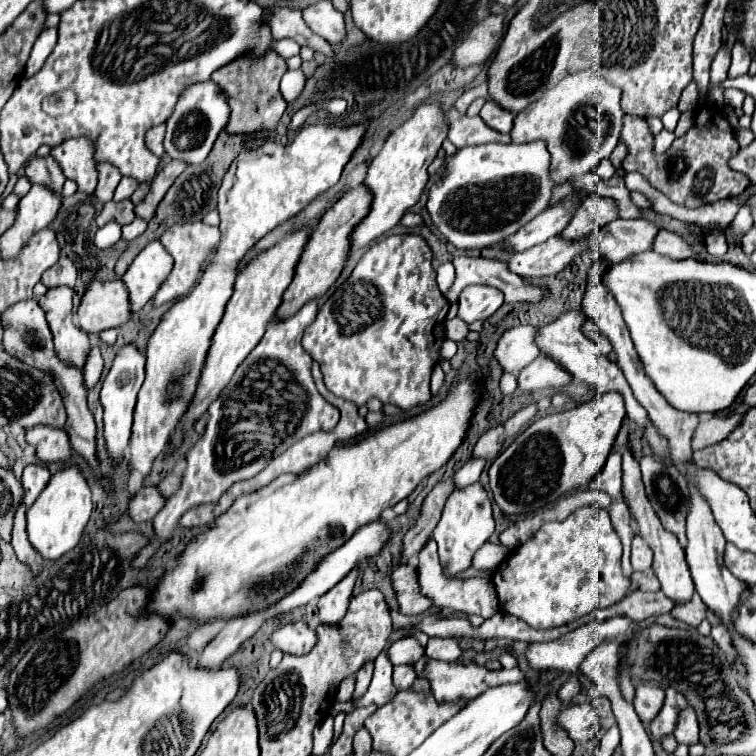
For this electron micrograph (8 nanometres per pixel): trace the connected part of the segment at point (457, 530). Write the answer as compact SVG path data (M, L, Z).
M478 482L478 484L470 484L468 488L460 488L460 490L452 492L444 504L442 518L432 534L432 538L438 542L438 554L440 554L444 574L458 574L458 572L466 570L472 562L474 552L482 544L488 542L492 532L494 532L492 502L490 502L484 486Z

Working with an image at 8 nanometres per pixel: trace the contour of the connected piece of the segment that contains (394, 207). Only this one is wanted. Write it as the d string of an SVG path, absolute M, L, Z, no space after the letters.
M422 104L414 110L412 118L408 118L400 128L396 128L388 136L388 140L384 142L378 156L372 158L368 174L364 178L364 186L368 186L372 190L372 204L370 204L370 212L364 216L362 224L358 224L350 234L350 252L366 246L374 238L378 238L384 232L388 232L390 228L394 228L400 222L400 218L404 216L404 212L418 202L418 198L428 182L426 168L436 158L436 154L446 138L446 130L448 130L448 126L446 126L444 112L440 110L440 106L438 104Z

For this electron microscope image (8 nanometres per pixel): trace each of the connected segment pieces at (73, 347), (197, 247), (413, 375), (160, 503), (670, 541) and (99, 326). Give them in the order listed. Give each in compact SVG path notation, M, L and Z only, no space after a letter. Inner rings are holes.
M68 286L50 288L44 296L38 298L40 308L46 312L46 320L54 334L54 344L60 360L72 362L82 368L90 350L88 334L84 334L72 318L72 294Z
M192 222L192 224L184 224L184 226L172 226L172 228L168 228L160 236L160 242L164 244L164 248L174 258L174 268L172 268L170 276L166 278L166 282L156 292L156 296L152 298L152 306L162 306L166 302L182 298L184 294L188 294L188 290L192 290L192 286L196 284L196 280L204 272L206 258L210 258L210 254L214 252L214 248L218 248L218 244L220 244L220 228L218 226L208 226L204 222Z
M392 234L376 242L358 262L350 278L326 300L316 320L306 328L302 346L320 362L324 382L332 394L364 406L370 398L394 404L404 410L430 400L430 376L440 358L444 342L444 318L448 300L436 284L432 250L420 234Z
M150 486L150 488L140 488L136 492L136 496L130 500L130 516L136 524L140 522L148 522L152 520L160 508L164 508L164 496L160 494L158 486Z
M628 446L624 448L624 454L622 454L622 494L624 494L624 500L626 500L626 504L630 508L632 518L638 524L638 534L646 540L646 544L654 552L652 570L654 570L654 574L656 574L656 578L660 582L660 590L670 600L676 600L676 606L686 604L692 598L692 594L694 594L694 584L692 584L690 568L688 568L688 562L686 562L686 556L684 556L684 548L678 544L676 536L672 536L668 530L662 528L662 524L660 524L660 520L658 520L658 516L656 516L654 508L650 506L650 500L646 496L638 460L636 460L636 456L632 456L632 450Z
M94 280L80 302L78 324L88 334L98 334L106 328L118 328L130 320L128 290L122 280L98 282Z

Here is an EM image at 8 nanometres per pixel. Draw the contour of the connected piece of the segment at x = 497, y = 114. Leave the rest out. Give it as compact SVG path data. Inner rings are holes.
M488 100L484 104L484 108L480 110L480 118L494 130L498 132L510 132L512 130L512 124L514 124L514 114L500 108L496 102Z

